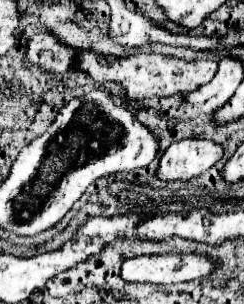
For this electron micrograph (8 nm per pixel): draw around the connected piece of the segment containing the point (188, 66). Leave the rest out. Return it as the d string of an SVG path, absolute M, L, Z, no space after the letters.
M82 51L78 55L78 67L88 71L90 77L96 83L106 83L106 81L118 81L126 87L128 99L150 99L150 97L162 97L162 95L174 95L174 93L192 93L200 85L208 83L216 71L218 63L210 59L200 59L200 61L186 61L170 55L160 55L160 53L138 53L132 57L102 57L96 51Z

